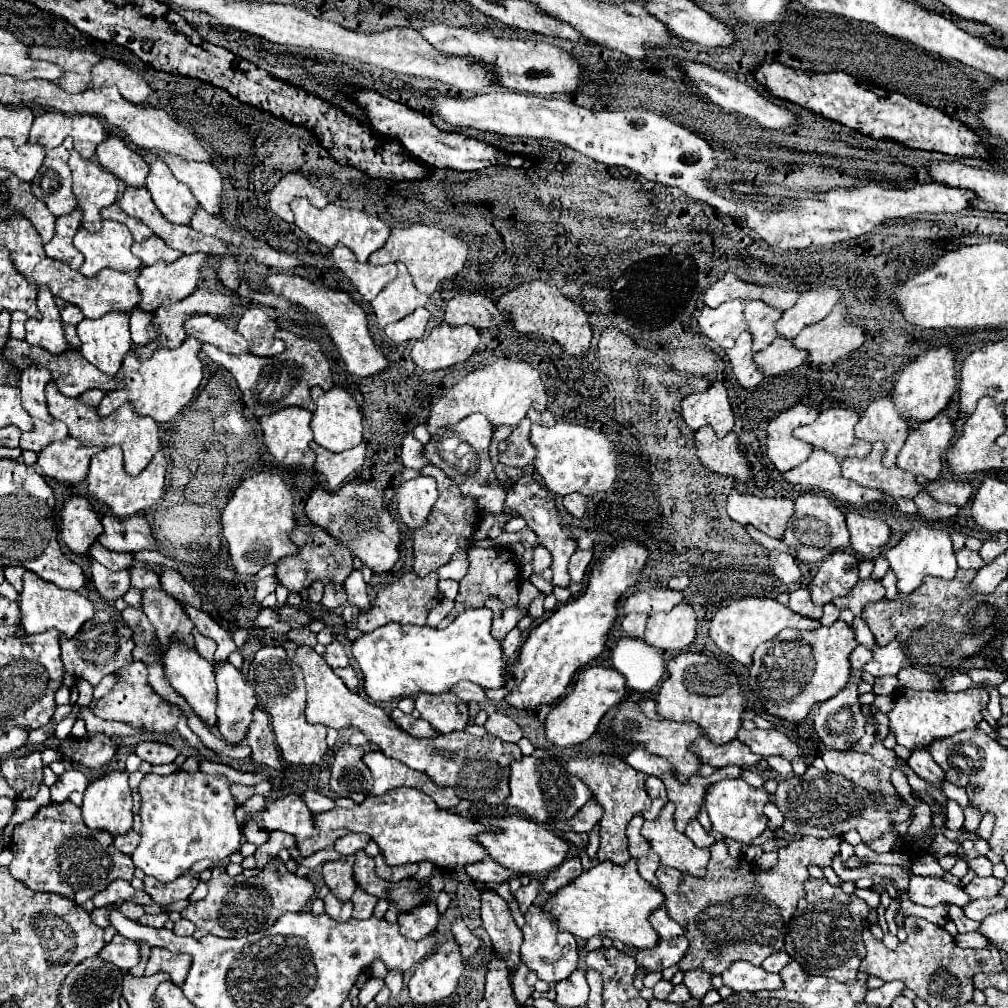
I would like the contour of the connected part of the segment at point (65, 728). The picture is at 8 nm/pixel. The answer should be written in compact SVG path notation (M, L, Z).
M72 704L72 712L70 712L70 716L68 716L68 718L64 718L60 724L56 724L56 738L64 740L66 736L70 736L70 730L72 730L74 722L78 720L78 712L80 712L80 710L82 710L82 706Z

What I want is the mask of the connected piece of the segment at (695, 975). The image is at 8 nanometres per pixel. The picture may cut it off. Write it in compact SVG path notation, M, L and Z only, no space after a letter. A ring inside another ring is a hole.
M700 968L684 972L684 984L692 992L692 996L698 1000L702 1000L706 996L706 992L710 992L714 988L712 976L708 976L706 972L700 972Z

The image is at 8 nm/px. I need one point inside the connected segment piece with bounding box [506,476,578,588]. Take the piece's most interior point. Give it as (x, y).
(531, 500)

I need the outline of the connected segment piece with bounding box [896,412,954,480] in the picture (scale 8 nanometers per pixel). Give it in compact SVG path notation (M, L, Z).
M942 412L940 416L920 424L920 428L908 436L898 452L896 466L912 472L914 476L936 480L942 470L942 452L948 450L952 436L954 428L948 416Z

